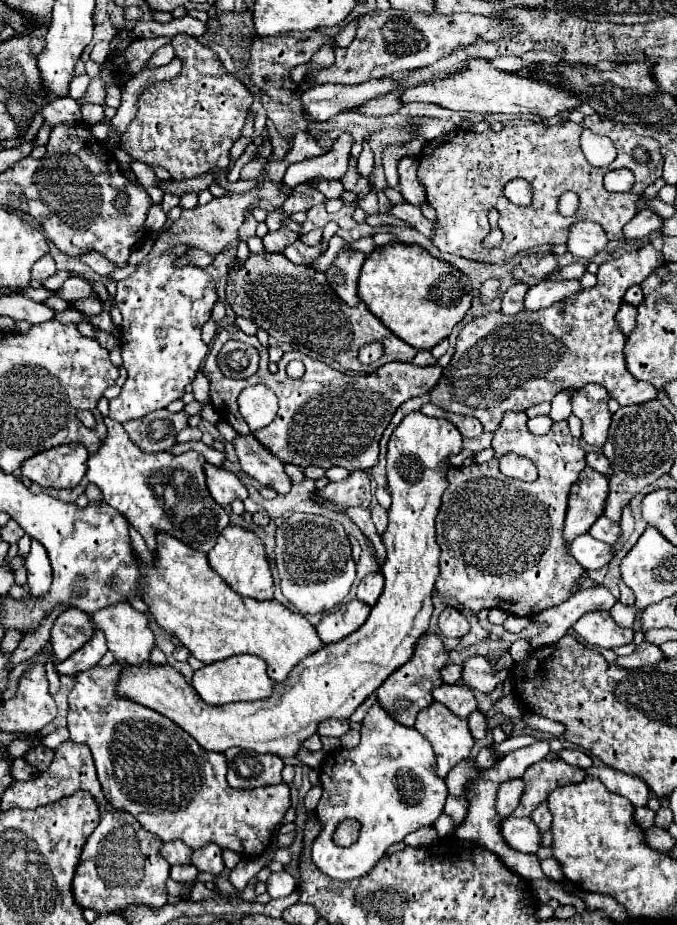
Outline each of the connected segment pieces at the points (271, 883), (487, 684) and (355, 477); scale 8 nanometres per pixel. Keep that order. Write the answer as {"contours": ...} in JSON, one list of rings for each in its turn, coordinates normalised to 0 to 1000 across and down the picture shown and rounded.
{"contours":[[[[421,939],[412,944],[400,944],[394,950],[394,965],[400,968],[400,972],[412,972],[412,970],[424,970],[439,961],[439,952],[433,950],[433,946],[427,946]]],[[[699,708],[693,710],[684,719],[681,734],[690,738],[690,743],[708,745],[713,749],[722,749],[731,745],[734,738],[746,736],[758,719],[743,719],[743,721],[725,721],[725,717],[713,708]]],[[[521,509],[513,518],[501,522],[486,522],[471,531],[471,537],[486,539],[498,546],[498,550],[513,550],[518,546],[545,548],[548,544],[548,526],[545,514],[539,509]]]]}

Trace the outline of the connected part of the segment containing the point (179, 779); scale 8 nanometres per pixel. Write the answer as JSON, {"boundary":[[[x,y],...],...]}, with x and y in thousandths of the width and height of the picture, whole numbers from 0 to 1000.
{"boundary":[[[167,717],[161,721],[140,719],[137,723],[120,725],[111,730],[111,743],[102,749],[99,788],[105,792],[105,801],[131,805],[158,866],[170,875],[191,877],[220,901],[232,903],[241,909],[264,907],[282,918],[297,918],[297,914],[318,911],[329,918],[353,922],[359,929],[383,926],[400,909],[400,896],[415,892],[424,875],[430,872],[427,851],[421,846],[371,854],[338,851],[332,842],[335,821],[329,814],[306,814],[253,777],[173,749],[182,721],[185,719],[179,717]]]}

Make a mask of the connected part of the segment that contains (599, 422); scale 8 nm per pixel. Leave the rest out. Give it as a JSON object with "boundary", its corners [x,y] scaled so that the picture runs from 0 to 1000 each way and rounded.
{"boundary":[[[864,416],[843,429],[846,449],[861,457],[861,477],[888,483],[897,475],[903,446],[897,442],[897,421],[888,416]]]}

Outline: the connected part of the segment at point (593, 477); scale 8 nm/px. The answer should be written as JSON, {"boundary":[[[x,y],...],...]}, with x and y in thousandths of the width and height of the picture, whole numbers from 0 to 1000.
{"boundary":[[[864,505],[855,514],[855,520],[843,526],[840,550],[835,561],[835,585],[843,587],[852,578],[870,574],[870,570],[888,559],[891,546],[900,531],[900,518],[879,507]]]}

